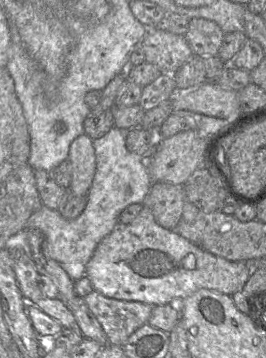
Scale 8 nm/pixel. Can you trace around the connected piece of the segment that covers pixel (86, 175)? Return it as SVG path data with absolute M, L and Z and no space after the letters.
M83 133L70 144L68 160L71 164L70 195L84 196L92 184L96 170L93 140Z

